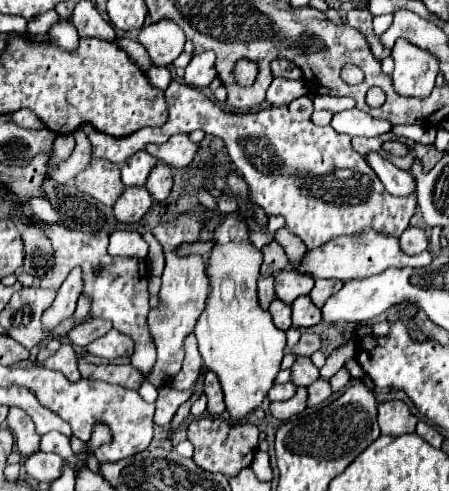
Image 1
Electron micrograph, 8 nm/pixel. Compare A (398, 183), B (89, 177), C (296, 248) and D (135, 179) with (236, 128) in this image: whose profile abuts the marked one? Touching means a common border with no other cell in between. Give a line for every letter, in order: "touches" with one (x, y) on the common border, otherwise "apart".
A: touches (382, 182)
B: touches (106, 159)
C: touches (297, 236)
D: touches (132, 155)

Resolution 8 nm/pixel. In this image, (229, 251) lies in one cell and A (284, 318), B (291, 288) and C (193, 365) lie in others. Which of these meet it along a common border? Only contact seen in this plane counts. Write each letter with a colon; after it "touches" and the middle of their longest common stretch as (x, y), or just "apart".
A: touches (274, 323)
B: apart
C: touches (199, 350)

